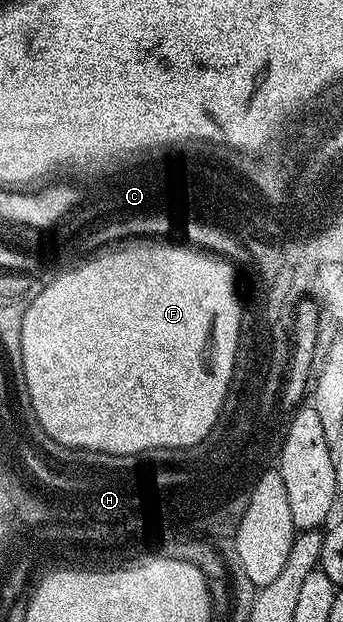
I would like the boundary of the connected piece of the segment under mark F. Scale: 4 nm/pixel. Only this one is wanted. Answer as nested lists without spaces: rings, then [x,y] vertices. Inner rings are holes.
[[[136,240],[131,244],[105,249],[93,256],[84,270],[68,274],[55,286],[45,285],[41,294],[30,304],[22,320],[18,366],[24,375],[24,389],[31,413],[38,420],[41,431],[58,444],[76,450],[95,450],[98,454],[122,455],[146,454],[149,450],[185,450],[205,439],[205,431],[216,414],[216,405],[226,398],[232,374],[237,368],[236,348],[242,300],[236,295],[236,274],[228,258],[192,244],[182,245],[175,246],[172,240]]]

